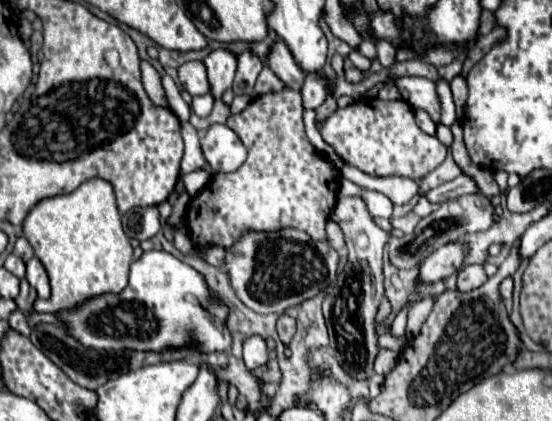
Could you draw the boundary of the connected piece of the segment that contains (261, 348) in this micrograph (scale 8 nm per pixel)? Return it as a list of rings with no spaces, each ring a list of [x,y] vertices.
[[[249,336],[245,338],[245,344],[243,344],[243,360],[245,360],[245,366],[249,370],[257,370],[259,366],[263,366],[269,358],[269,350],[267,350],[267,344],[261,336]]]

